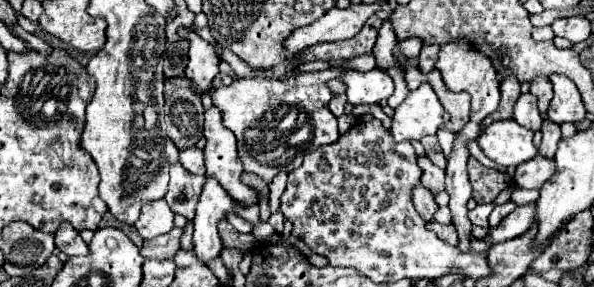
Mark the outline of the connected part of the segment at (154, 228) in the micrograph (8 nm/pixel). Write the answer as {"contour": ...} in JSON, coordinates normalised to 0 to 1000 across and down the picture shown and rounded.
{"contour":[[[269,690],[269,697],[256,697],[253,711],[239,718],[236,760],[226,787],[242,836],[256,836],[269,815],[286,808],[293,794],[290,767],[293,767],[293,746],[290,746],[286,718],[279,711],[276,690]]]}

